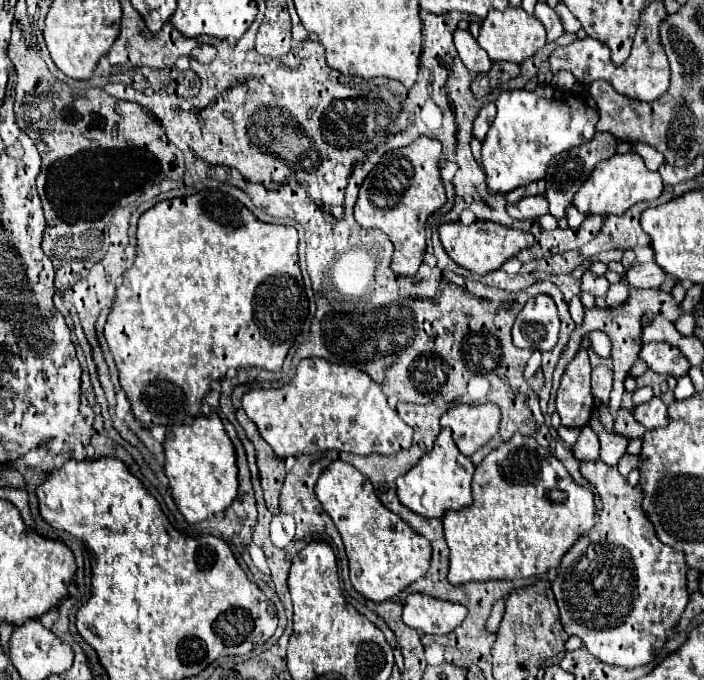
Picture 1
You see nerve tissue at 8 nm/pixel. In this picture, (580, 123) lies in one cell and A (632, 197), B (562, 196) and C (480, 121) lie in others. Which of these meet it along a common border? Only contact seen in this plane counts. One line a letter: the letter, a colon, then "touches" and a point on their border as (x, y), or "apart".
A: apart
B: touches (566, 151)
C: touches (492, 121)

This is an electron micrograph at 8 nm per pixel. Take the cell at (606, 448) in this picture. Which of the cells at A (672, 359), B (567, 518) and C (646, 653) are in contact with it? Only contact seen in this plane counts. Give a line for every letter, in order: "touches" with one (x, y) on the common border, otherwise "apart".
A: apart
B: apart
C: touches (605, 462)

